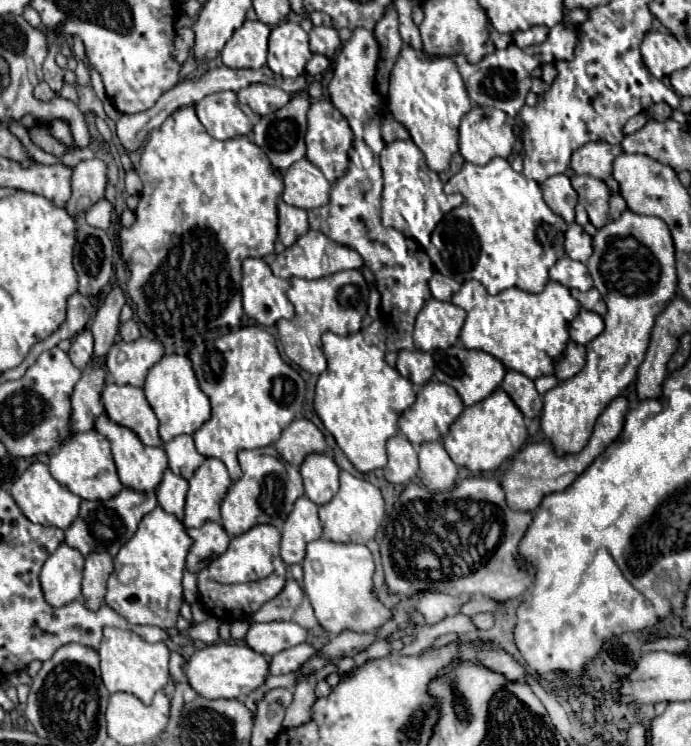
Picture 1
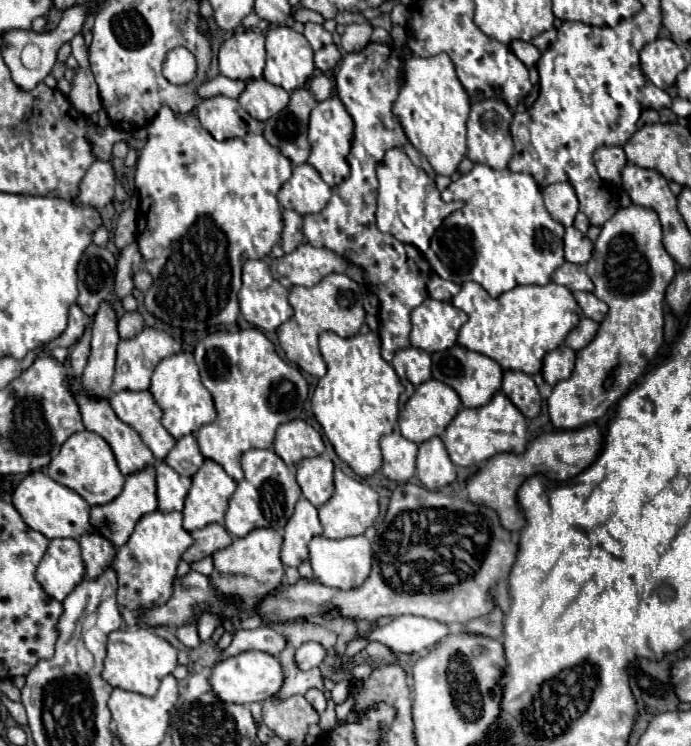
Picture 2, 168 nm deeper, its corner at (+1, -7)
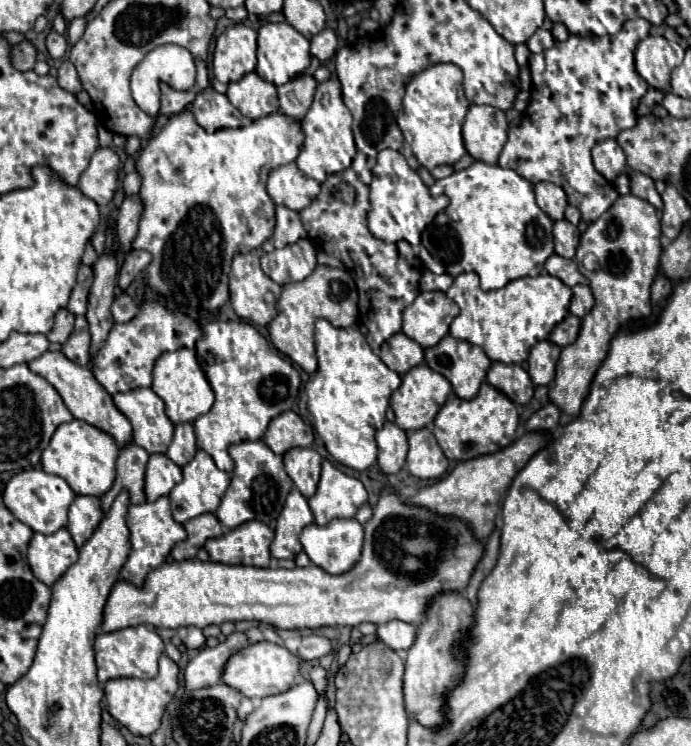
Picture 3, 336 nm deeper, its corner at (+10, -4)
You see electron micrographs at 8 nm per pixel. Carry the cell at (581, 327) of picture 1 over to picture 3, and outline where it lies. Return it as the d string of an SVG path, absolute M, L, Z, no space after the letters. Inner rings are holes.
M566 315L566 319L562 323L558 323L554 327L554 331L550 333L550 341L560 345L560 347L566 347L566 345L572 345L580 333L580 325L582 325L582 319L580 317L574 317L574 315Z

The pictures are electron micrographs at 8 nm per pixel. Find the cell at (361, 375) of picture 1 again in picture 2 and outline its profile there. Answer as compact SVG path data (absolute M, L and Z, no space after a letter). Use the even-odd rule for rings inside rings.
M323 332L319 336L319 346L327 364L327 374L319 380L311 398L313 416L321 424L337 456L349 464L357 476L371 476L381 468L379 440L397 424L399 396L405 388L393 366L381 358L381 344L375 332L355 334L351 338Z

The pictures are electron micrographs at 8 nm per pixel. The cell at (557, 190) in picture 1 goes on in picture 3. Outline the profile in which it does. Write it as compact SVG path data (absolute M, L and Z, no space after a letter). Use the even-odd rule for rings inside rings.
M536 183L534 191L536 191L536 203L538 203L538 207L552 221L564 219L564 209L568 207L568 199L566 199L566 193L564 193L562 187L558 187L554 183Z

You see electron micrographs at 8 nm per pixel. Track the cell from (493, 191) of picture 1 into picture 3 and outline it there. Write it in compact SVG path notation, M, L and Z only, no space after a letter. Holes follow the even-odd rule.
M474 161L468 169L456 171L430 187L436 197L450 197L446 213L452 231L426 231L422 245L436 257L448 275L478 273L484 291L500 289L512 279L536 277L544 271L544 261L554 253L552 219L536 205L534 187L512 169Z

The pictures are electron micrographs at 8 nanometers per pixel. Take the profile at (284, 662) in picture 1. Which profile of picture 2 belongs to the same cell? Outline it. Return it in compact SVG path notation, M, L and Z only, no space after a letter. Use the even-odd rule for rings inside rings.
M305 642L303 646L297 648L297 654L295 654L295 660L299 664L299 668L303 670L311 670L315 666L319 666L325 658L325 648L317 642Z

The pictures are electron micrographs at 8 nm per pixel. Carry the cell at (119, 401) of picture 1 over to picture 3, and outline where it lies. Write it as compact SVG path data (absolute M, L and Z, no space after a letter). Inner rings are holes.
M134 389L116 393L114 405L134 427L134 443L150 455L164 453L172 441L174 425L164 413L164 401L152 389Z

